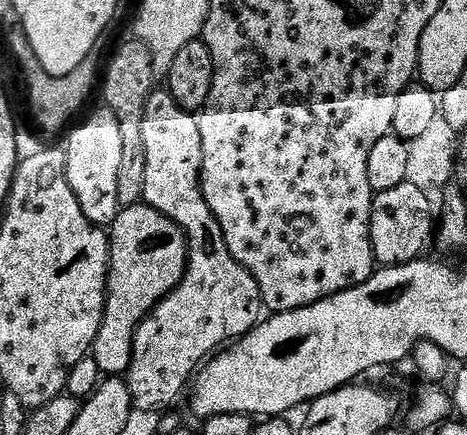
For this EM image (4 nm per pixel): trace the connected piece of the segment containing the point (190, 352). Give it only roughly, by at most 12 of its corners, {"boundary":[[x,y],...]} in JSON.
{"boundary":[[145,104],[143,202],[187,238],[187,272],[135,333],[151,414],[259,325],[257,280],[203,195],[198,117]]}

